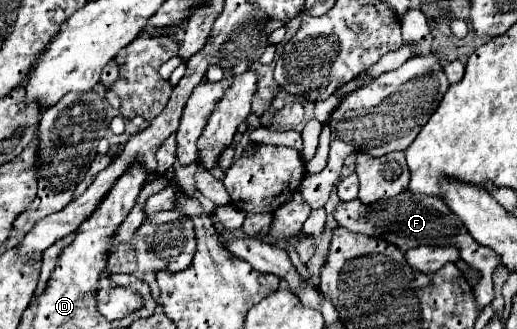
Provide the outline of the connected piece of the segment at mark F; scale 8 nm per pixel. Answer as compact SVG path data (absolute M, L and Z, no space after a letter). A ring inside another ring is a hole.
M407 189L407 191L399 193L397 197L377 201L377 203L371 203L371 205L365 205L359 199L353 199L353 201L347 201L347 203L341 201L335 207L335 219L341 227L345 227L353 233L383 239L383 241L399 247L401 251L407 251L411 247L419 247L419 245L455 247L459 251L461 259L467 261L469 265L477 267L483 273L483 277L491 277L493 267L501 263L501 255L497 255L491 247L479 245L469 235L469 231L465 229L461 219L441 199L437 199L433 195L413 193L413 191Z

